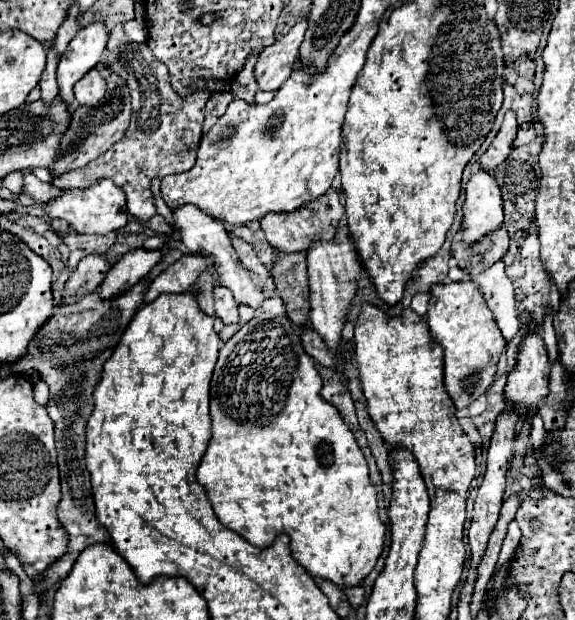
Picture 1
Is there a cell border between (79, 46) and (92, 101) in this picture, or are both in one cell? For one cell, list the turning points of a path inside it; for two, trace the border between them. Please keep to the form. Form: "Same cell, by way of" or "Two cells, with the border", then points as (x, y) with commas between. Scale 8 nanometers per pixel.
Two cells, with the border (76, 105), (75, 95), (73, 92), (74, 85), (82, 77), (84, 77), (84, 75), (86, 75), (88, 71), (91, 71), (93, 68), (96, 67)

